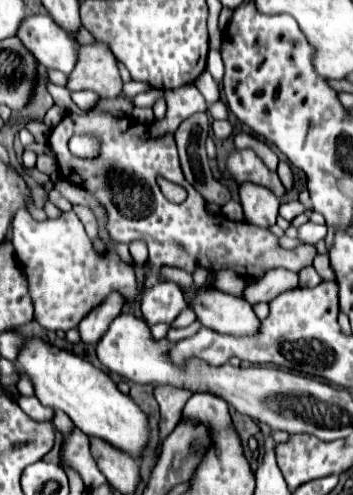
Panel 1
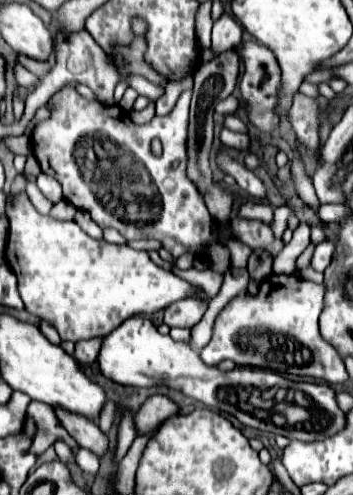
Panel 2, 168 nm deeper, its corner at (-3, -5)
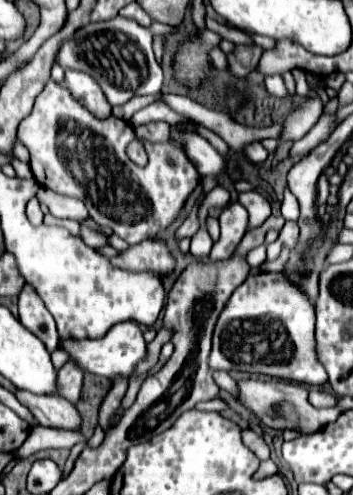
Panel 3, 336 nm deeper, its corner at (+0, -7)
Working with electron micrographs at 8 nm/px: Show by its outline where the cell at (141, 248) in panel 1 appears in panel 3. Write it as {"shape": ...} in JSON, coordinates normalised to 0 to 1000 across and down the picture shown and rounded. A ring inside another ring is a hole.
{"shape":[[[113,378],[102,398],[113,410],[125,410],[142,422],[153,438],[181,438],[181,442],[210,442],[210,446],[232,446],[249,438],[244,414],[227,402],[164,394],[130,378]]]}

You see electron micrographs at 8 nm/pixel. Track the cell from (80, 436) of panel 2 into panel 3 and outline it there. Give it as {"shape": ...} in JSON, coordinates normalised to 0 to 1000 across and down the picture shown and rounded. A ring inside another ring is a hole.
{"shape":[[[45,786],[45,806],[85,826],[96,846],[125,863],[159,863],[159,867],[204,867],[215,871],[227,863],[227,838],[215,822],[176,806],[170,798],[102,798],[85,790]]]}

